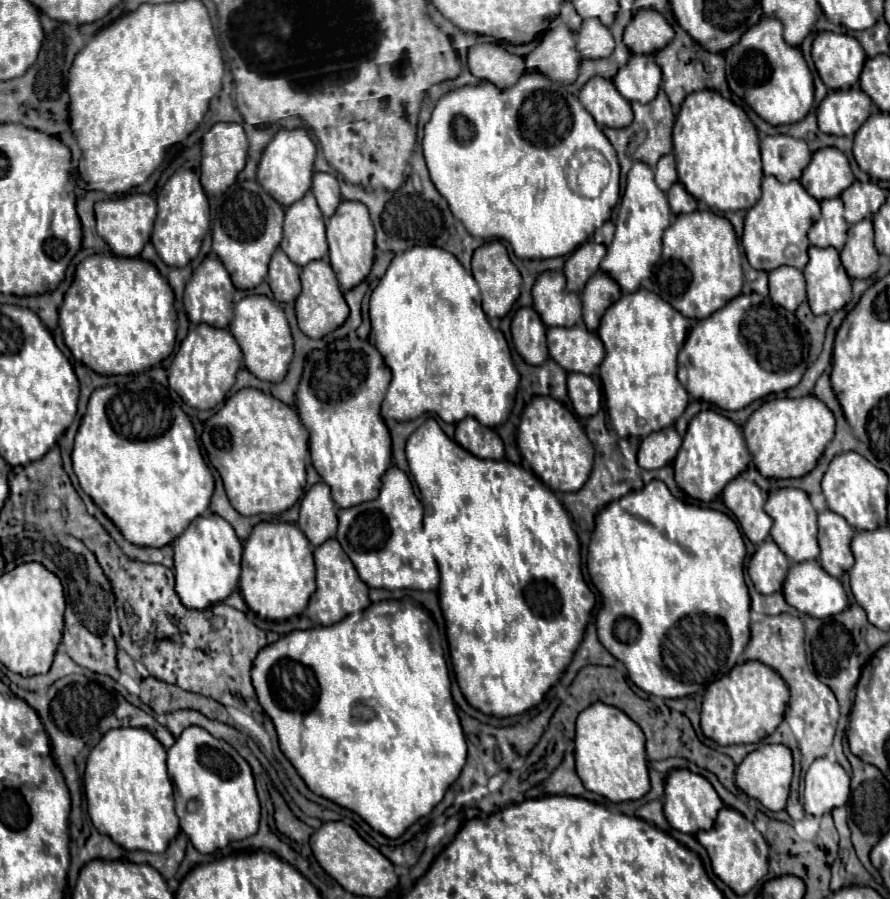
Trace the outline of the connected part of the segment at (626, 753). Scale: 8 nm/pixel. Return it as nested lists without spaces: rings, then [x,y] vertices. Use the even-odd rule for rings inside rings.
[[[594,702],[578,714],[574,738],[576,772],[582,784],[610,802],[626,802],[642,798],[650,790],[648,764],[644,752],[644,734],[620,708]]]

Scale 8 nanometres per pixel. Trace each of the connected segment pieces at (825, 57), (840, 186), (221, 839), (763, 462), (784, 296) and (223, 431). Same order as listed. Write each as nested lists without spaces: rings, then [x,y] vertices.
[[[820,32],[812,44],[812,60],[828,88],[848,90],[858,82],[866,54],[848,34]]]
[[[822,148],[814,152],[800,182],[816,200],[826,200],[840,196],[854,182],[854,174],[848,158],[838,148]]]
[[[188,726],[168,754],[168,774],[174,782],[174,798],[176,798],[176,814],[180,818],[180,830],[190,838],[194,848],[202,854],[210,854],[216,848],[224,848],[232,840],[244,840],[258,830],[260,820],[260,802],[254,788],[254,778],[248,762],[224,740],[214,738],[208,730],[200,726]]]
[[[816,396],[774,398],[752,412],[744,424],[744,438],[758,472],[766,478],[800,478],[808,474],[834,438],[834,416]]]
[[[780,266],[768,274],[770,298],[782,308],[794,312],[800,302],[806,300],[802,270],[792,266]]]
[[[242,388],[230,396],[224,406],[204,422],[202,444],[212,466],[222,476],[230,504],[244,516],[254,514],[280,514],[288,510],[304,492],[306,486],[306,452],[308,452],[308,430],[302,426],[298,412],[276,400],[270,394],[264,394],[256,388]]]

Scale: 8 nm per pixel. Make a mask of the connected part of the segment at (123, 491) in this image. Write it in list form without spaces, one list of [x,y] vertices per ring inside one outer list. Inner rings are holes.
[[[150,378],[146,392],[150,392],[146,400],[148,426],[154,426],[150,430],[158,434],[144,440],[130,440],[116,434],[110,424],[114,406],[110,400],[118,394],[118,386],[96,388],[74,440],[72,466],[80,488],[132,544],[160,548],[170,544],[196,516],[206,512],[214,480],[200,454],[192,422],[178,406],[174,392],[160,384],[160,378]]]

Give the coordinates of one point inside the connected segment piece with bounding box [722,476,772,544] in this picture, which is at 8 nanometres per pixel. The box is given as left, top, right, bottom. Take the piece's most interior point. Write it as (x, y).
(744, 499)

